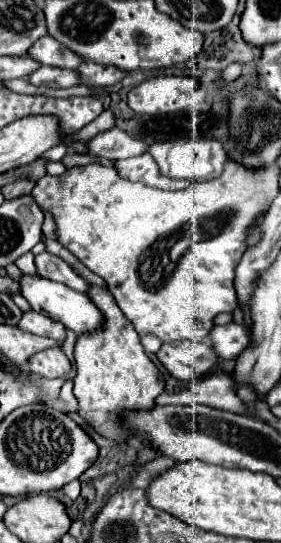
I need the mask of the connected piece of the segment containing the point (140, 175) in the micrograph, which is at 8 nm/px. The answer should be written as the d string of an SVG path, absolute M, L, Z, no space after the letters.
M142 153L140 157L130 157L130 159L120 159L114 163L114 167L118 169L122 179L130 179L130 181L140 181L152 187L162 187L162 189L184 189L190 185L190 181L184 179L170 179L164 177L158 171L158 165L152 157L148 157L148 153Z

